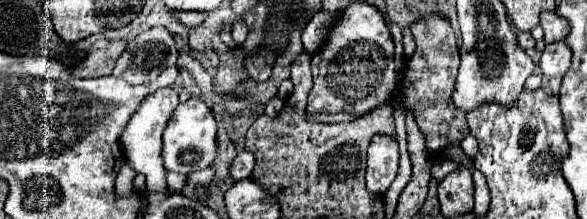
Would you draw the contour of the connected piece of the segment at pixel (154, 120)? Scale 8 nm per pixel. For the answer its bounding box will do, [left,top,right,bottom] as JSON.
[120,86,178,190]

